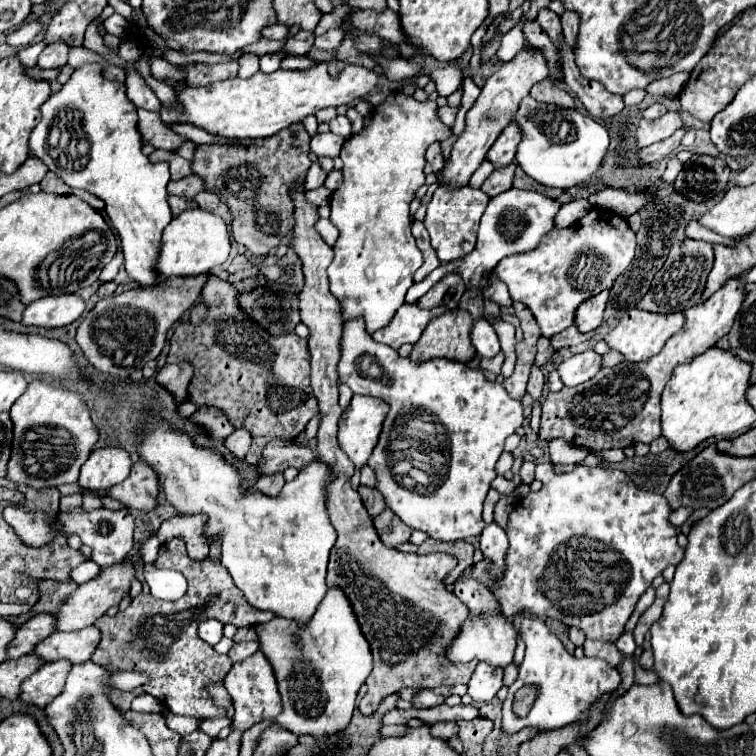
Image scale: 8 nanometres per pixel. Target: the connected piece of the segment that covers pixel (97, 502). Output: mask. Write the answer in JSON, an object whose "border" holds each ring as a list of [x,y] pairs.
{"border":[[[83,489],[82,492],[83,503],[82,508],[88,512],[102,507],[101,500],[98,495],[94,494],[92,491]]]}

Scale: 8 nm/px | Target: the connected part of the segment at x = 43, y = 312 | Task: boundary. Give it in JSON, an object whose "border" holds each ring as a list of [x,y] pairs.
{"border":[[[48,296],[28,304],[20,322],[24,326],[62,328],[78,320],[84,308],[86,306],[80,296]]]}

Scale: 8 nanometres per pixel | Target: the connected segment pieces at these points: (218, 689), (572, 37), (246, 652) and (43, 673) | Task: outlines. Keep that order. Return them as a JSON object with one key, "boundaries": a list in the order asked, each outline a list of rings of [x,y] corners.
{"boundaries":[[[[220,682],[220,684],[210,684],[210,686],[208,686],[208,692],[214,696],[214,700],[216,700],[216,704],[218,704],[220,708],[226,708],[226,717],[232,720],[234,706],[233,703],[230,702],[230,696],[228,696],[224,684],[222,684],[222,682]]],[[[564,12],[562,16],[562,30],[568,46],[576,48],[576,34],[578,34],[578,14],[576,12]]],[[[240,642],[240,644],[234,644],[234,646],[230,648],[228,656],[230,656],[232,662],[240,662],[240,660],[252,656],[252,654],[258,650],[258,646],[260,646],[258,642]]],[[[56,660],[56,664],[44,664],[38,672],[22,682],[20,702],[36,708],[46,708],[62,692],[68,672],[70,664],[64,664],[64,660]]]]}

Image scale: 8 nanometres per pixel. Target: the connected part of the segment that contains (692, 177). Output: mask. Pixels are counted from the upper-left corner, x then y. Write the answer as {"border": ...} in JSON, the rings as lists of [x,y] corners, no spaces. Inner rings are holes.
{"border":[[[694,156],[674,182],[674,190],[692,202],[706,202],[726,188],[730,168],[720,158]]]}

